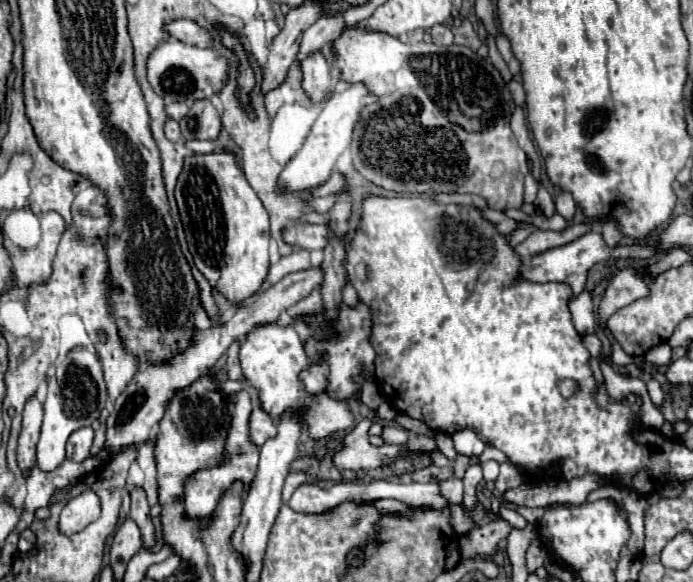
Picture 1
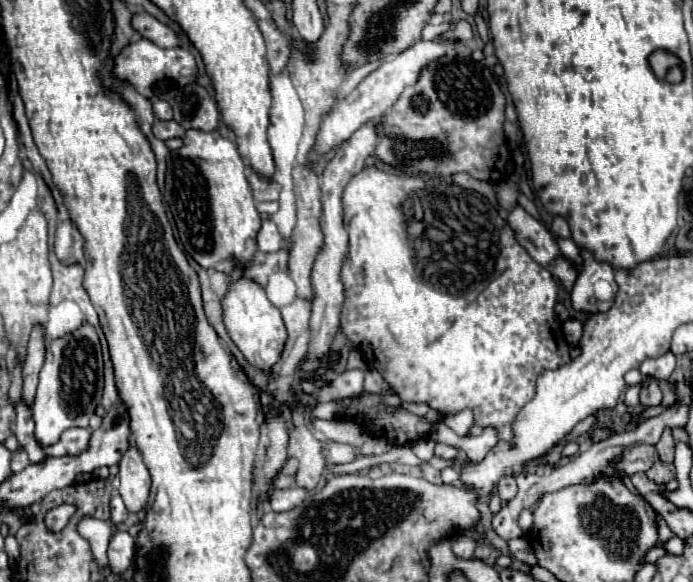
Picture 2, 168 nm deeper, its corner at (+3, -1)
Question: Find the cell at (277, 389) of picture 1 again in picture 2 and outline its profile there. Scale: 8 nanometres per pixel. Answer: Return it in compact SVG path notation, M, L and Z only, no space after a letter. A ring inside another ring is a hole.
M245 277L233 279L221 305L223 305L223 319L225 319L227 333L237 345L237 349L253 367L261 371L269 371L281 359L287 341L287 329L279 309L273 307L271 301L265 297L265 289Z

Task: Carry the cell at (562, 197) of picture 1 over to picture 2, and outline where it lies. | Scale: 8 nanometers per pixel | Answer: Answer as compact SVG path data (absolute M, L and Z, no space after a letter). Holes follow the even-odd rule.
M561 215L553 217L553 223L551 223L551 233L553 233L555 237L569 237L571 233L569 233L567 219L565 219L565 217L561 217Z

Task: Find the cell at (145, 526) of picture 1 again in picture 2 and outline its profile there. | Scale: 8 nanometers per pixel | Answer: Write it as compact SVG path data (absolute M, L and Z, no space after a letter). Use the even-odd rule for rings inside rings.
M131 447L119 461L119 479L119 495L123 497L127 511L139 513L147 503L151 477L137 449Z

